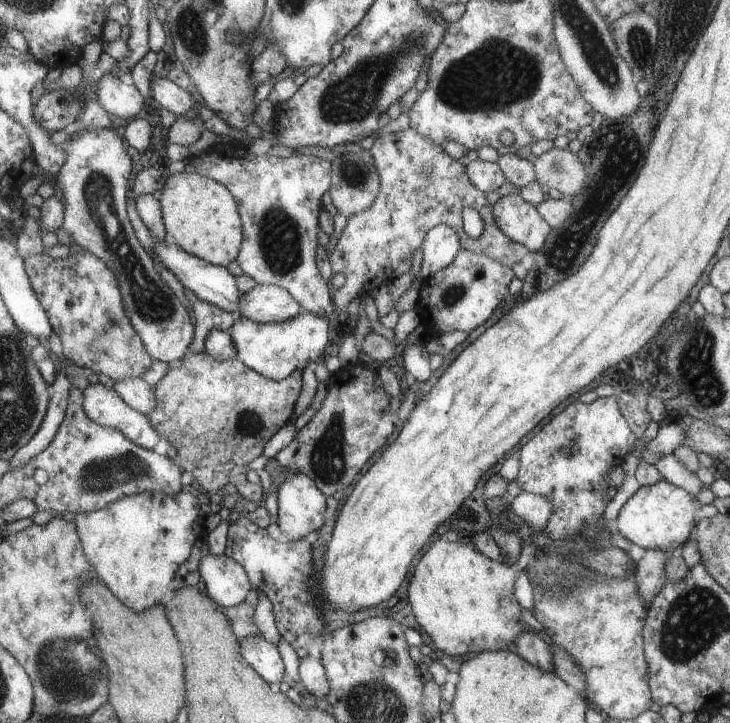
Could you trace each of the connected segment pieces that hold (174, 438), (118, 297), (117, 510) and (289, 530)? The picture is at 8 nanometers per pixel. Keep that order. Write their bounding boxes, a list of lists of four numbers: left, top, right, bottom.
[[147,351,302,504],[24,250,154,382],[74,492,200,612],[277,472,326,541]]

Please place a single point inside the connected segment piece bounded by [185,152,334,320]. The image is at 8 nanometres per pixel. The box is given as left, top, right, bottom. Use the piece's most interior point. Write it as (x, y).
(278, 199)

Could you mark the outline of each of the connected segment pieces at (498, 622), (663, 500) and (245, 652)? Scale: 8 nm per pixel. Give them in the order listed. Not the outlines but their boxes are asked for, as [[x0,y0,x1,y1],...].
[[408,535,556,658],[615,480,702,552],[240,635,286,684]]

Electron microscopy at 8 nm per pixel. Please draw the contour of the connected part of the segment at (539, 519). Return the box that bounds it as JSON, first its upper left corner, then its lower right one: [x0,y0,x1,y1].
[510,492,553,534]

